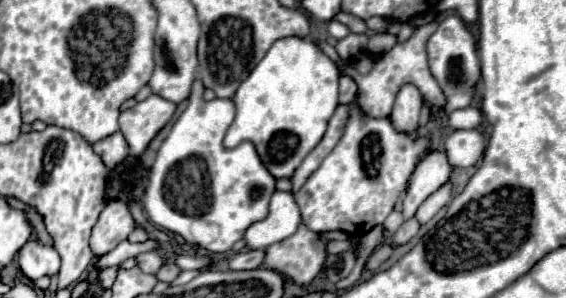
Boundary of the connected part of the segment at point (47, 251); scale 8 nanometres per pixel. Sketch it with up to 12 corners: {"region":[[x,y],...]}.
{"region":[[30,240],[18,252],[26,278],[38,280],[60,270],[52,246]]}

